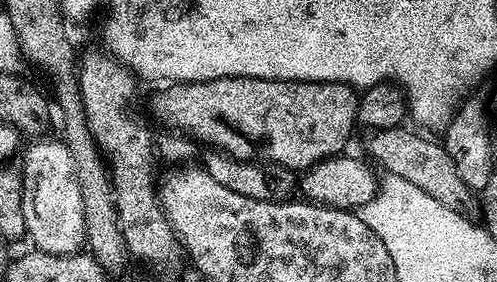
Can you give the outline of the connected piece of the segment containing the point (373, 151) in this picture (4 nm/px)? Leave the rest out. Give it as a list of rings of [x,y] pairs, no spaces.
[[[394,126],[389,129],[372,130],[366,136],[367,138],[367,155],[377,166],[378,164],[383,166],[388,172],[388,175],[392,177],[403,179],[407,182],[411,182],[418,188],[421,188],[423,192],[427,192],[431,198],[435,198],[437,202],[451,207],[453,209],[465,210],[473,197],[472,191],[460,180],[460,176],[456,171],[455,164],[451,160],[451,156],[445,150],[442,143],[437,143],[411,131],[407,126]]]

